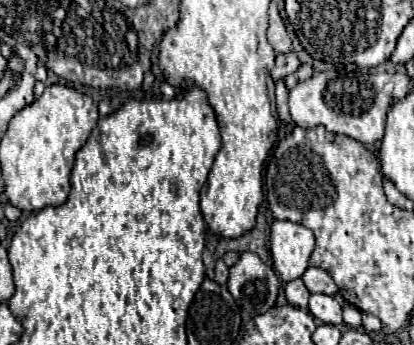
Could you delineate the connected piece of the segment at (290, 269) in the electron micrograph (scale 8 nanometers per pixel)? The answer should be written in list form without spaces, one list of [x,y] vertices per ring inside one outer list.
[[[274,221],[270,227],[270,253],[274,271],[282,281],[294,281],[304,275],[310,253],[314,249],[314,233],[290,221]]]

